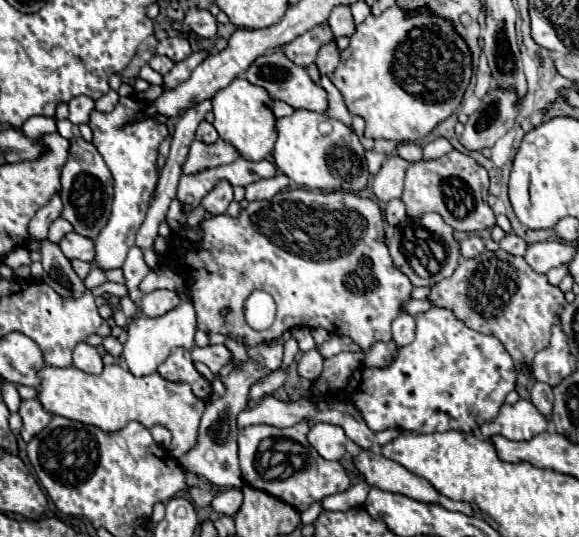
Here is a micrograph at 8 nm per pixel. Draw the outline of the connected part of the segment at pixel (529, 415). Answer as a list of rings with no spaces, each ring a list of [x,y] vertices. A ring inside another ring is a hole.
[[[518,400],[516,404],[502,404],[498,416],[492,422],[486,422],[480,430],[486,438],[502,434],[508,440],[530,440],[548,430],[548,420],[536,410],[536,406],[532,406],[532,402]]]

